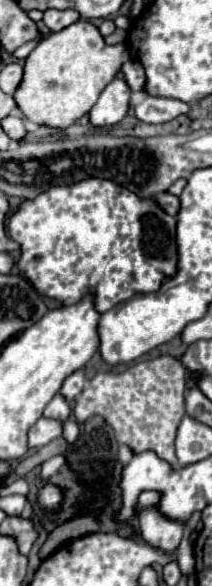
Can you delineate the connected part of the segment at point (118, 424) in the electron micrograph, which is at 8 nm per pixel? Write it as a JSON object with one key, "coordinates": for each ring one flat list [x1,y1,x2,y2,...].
{"coordinates":[[174,356,136,362,124,372,98,372,74,402,76,420,84,422,100,414,114,428,120,444,128,444,132,452,154,450,160,458,178,466,174,438,184,416,184,376,186,368]]}

